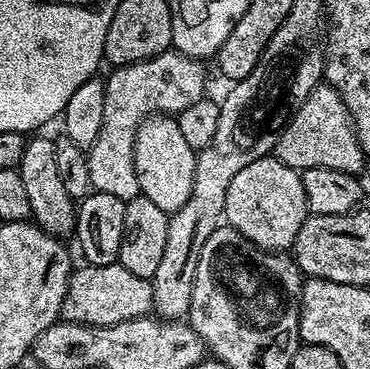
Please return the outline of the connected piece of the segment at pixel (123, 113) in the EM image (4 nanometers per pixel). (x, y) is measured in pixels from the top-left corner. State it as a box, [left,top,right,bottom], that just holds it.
[86,51,205,202]

